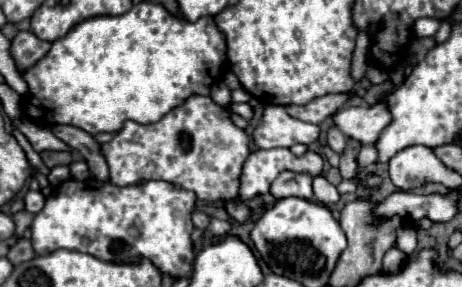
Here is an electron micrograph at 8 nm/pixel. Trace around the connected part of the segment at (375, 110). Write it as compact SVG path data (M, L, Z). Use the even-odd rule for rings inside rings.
M374 104L370 108L344 108L336 112L334 126L348 138L356 138L362 144L374 144L376 136L388 126L388 108L384 104Z

